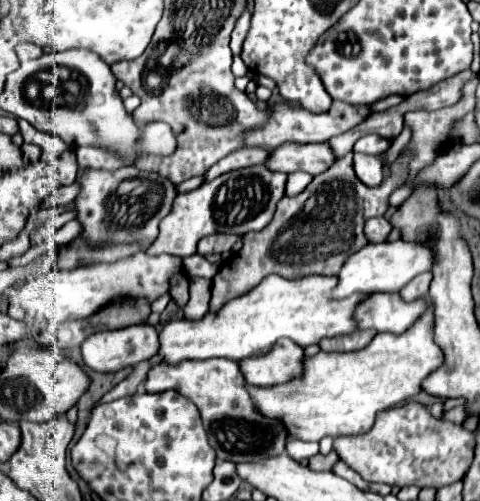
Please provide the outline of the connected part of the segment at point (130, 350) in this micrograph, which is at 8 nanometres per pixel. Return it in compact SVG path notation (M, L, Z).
M129 326L121 330L101 330L91 334L81 344L81 356L83 362L95 372L117 372L151 358L153 354L157 354L157 346L159 346L159 338L153 326Z

